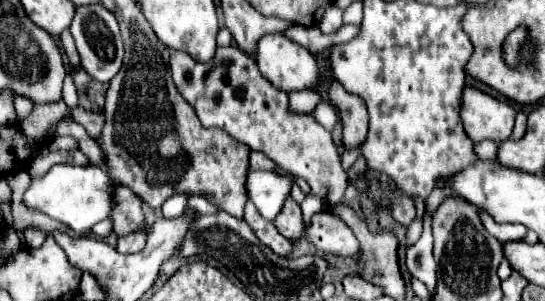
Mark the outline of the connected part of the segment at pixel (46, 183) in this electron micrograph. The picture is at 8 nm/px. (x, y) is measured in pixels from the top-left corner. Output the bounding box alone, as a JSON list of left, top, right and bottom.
[24,164,116,232]

